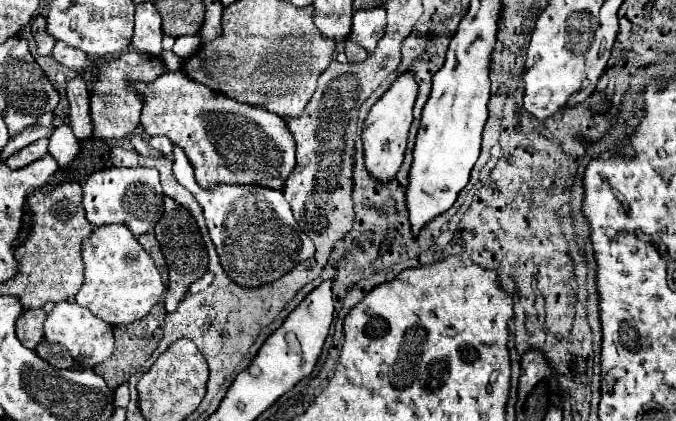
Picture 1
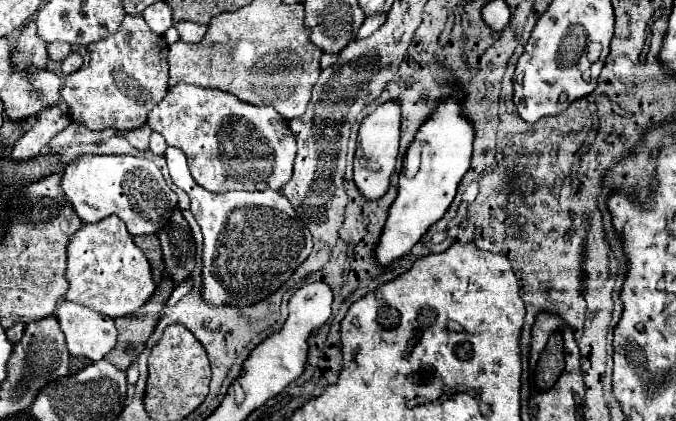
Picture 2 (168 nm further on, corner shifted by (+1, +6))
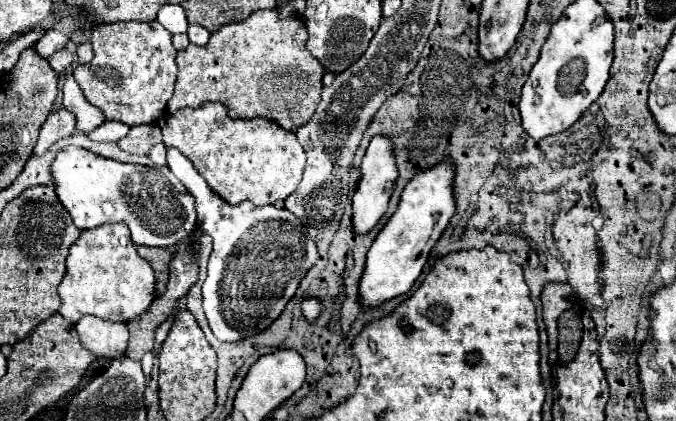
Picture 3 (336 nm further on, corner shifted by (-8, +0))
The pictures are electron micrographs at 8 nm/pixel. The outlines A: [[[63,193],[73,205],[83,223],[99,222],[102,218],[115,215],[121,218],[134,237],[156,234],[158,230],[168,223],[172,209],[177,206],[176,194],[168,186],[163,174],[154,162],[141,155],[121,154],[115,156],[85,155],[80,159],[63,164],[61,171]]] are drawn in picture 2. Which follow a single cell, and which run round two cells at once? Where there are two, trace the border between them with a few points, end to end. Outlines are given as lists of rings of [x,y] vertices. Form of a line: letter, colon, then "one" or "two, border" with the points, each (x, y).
A: one

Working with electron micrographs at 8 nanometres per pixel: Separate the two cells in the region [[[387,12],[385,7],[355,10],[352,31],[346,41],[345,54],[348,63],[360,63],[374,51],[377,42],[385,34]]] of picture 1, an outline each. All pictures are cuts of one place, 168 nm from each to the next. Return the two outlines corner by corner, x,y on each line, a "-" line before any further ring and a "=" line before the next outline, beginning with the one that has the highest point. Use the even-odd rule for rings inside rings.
385,7
361,8
355,10
352,31
347,40
360,44
371,53
385,34
387,12
=
351,40
346,41
345,54
348,59
348,63
360,63
368,57
366,49
364,49
360,44
351,42

